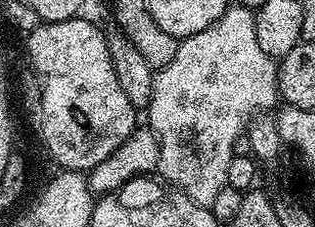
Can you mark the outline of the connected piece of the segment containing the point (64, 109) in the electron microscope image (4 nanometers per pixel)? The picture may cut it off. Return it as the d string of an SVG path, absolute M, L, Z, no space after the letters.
M76 16L64 22L43 22L35 29L31 50L35 64L39 70L43 70L44 81L47 82L46 102L43 107L42 149L51 153L56 167L89 172L97 164L101 164L105 156L125 144L127 137L137 128L137 109L129 102L124 89L118 83L117 72L114 71L110 56L108 35L102 34L89 19L83 17Z

